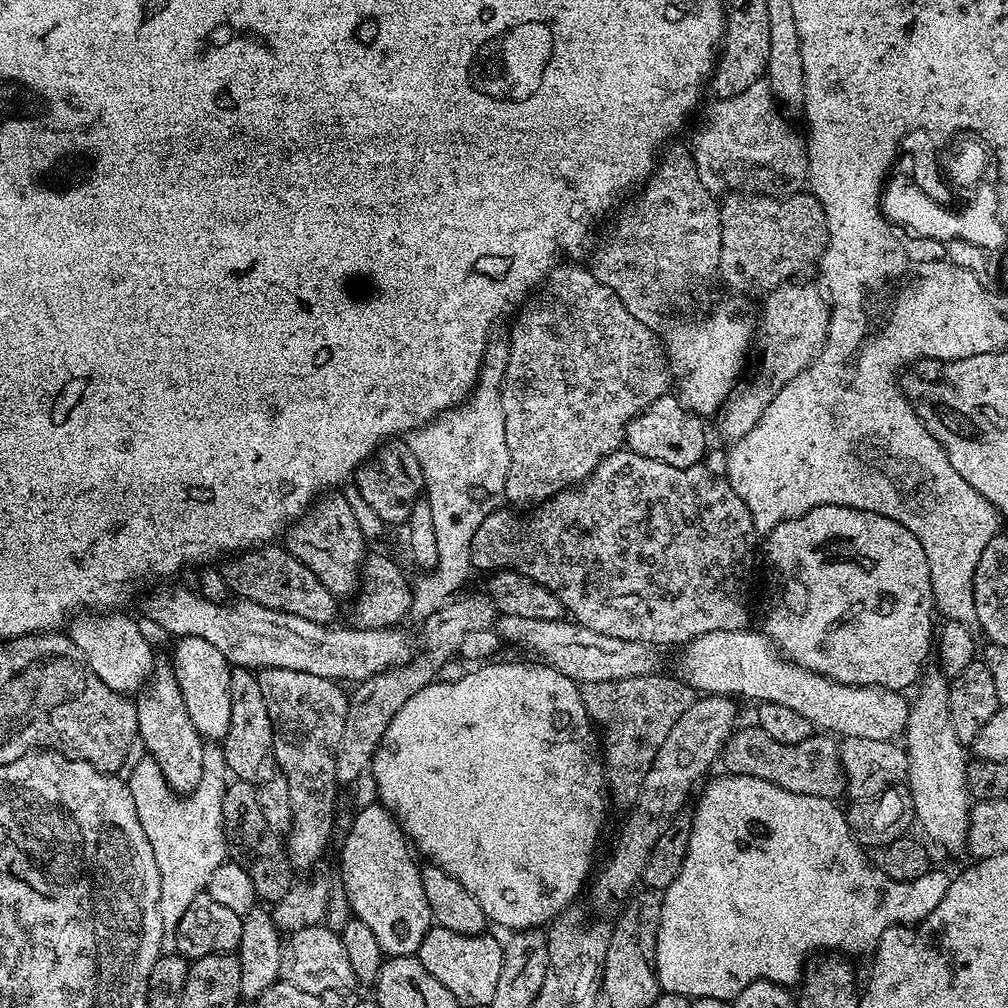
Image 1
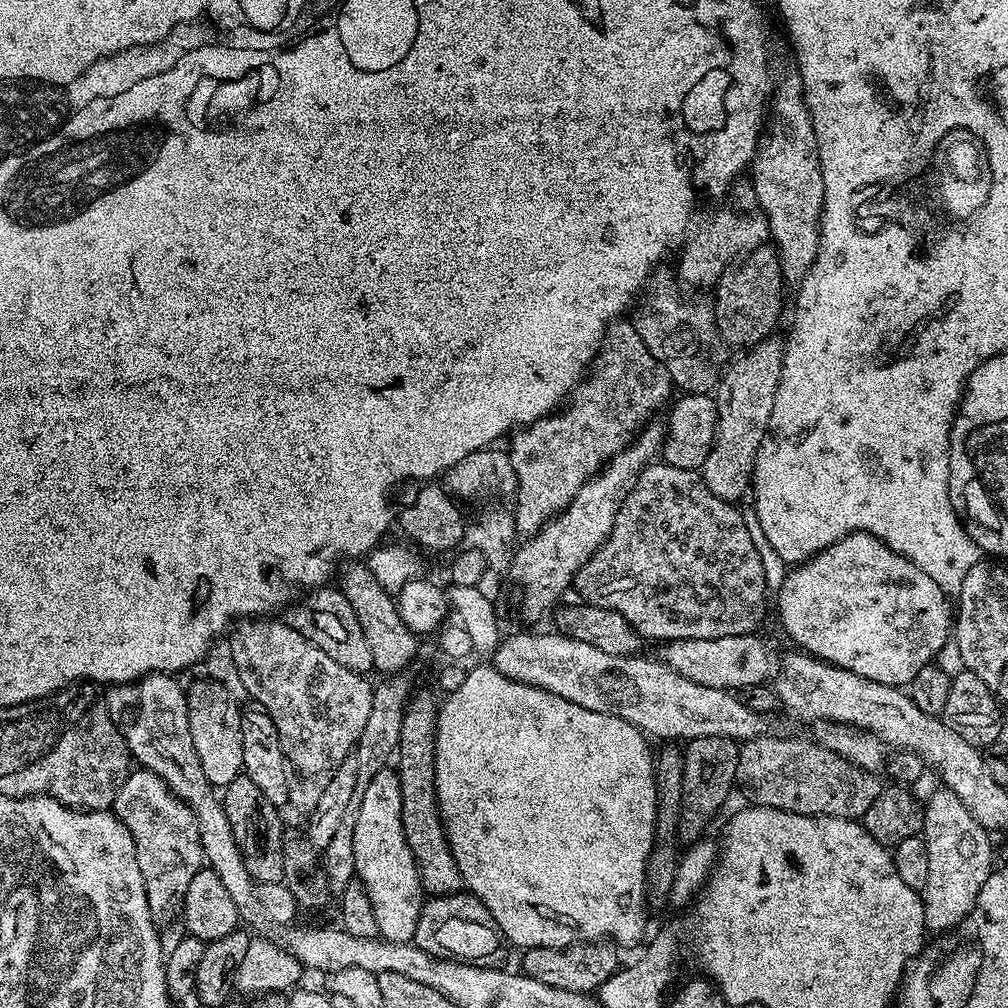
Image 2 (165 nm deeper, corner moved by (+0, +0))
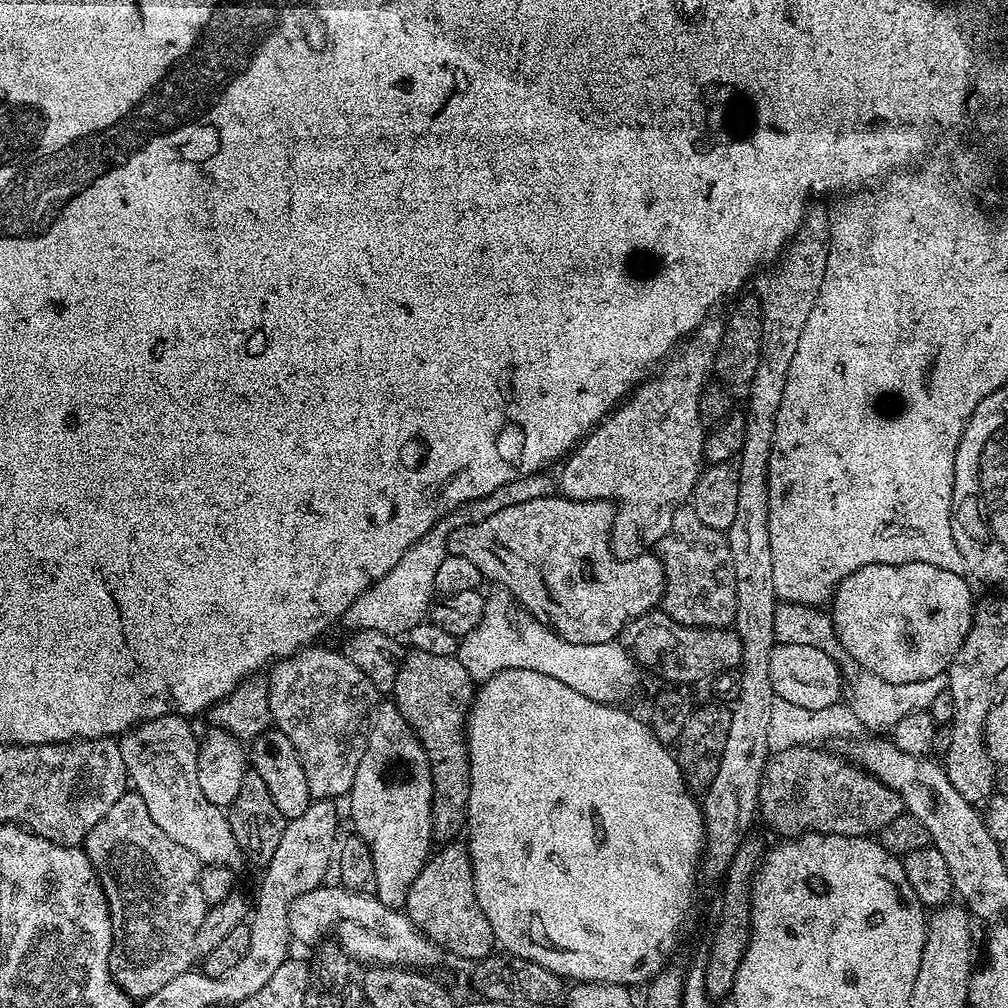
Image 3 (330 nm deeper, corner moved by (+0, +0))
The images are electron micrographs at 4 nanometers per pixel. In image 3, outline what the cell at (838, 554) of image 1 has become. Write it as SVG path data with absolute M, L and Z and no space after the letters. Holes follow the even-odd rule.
M926 562L871 564L870 566L862 566L862 570L854 570L854 574L850 574L837 586L836 595L833 596L830 601L830 615L833 625L836 628L837 636L842 642L842 646L849 652L850 658L854 658L854 662L860 664L860 667L885 679L886 682L919 682L924 678L943 677L948 671L948 666L951 664L954 654L958 654L958 650L962 646L962 642L966 638L966 634L972 625L974 599L972 600L972 588L963 580L964 578L959 572L942 570L938 566L930 566Z

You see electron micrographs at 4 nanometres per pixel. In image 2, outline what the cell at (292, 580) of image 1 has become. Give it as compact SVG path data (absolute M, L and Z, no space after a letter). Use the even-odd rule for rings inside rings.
M321 586L309 591L305 600L292 604L288 613L282 616L285 624L288 624L302 638L306 638L322 654L330 654L338 666L346 666L351 672L368 674L373 671L370 658L370 646L366 646L366 638L362 634L362 626L358 626L358 616L354 614L354 606L345 598L343 592L336 586Z

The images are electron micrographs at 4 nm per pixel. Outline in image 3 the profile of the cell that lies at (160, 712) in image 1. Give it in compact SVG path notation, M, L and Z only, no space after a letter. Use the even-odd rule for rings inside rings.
M126 790L122 794L122 798L118 798L118 802L114 802L114 806L110 806L110 810L106 810L106 818L102 818L102 822L98 822L98 826L94 826L94 830L90 830L90 834L82 841L82 847L84 853L90 858L92 867L103 877L102 884L108 897L108 911L112 923L112 949L108 965L112 971L112 980L117 988L125 992L127 996L131 996L133 1001L145 1000L150 994L162 990L162 986L166 986L166 982L170 982L170 978L178 978L178 974L189 971L193 967L192 960L194 961L197 957L194 950L194 934L198 934L198 926L210 907L202 898L202 886L198 886L196 881L202 867L200 860L194 858L194 854L190 854L190 850L186 850L186 846L178 846L178 842L174 842L174 838L170 838L160 829L158 822L154 822L154 818L150 818L150 810L146 810L146 802L142 802L142 798L134 790Z

